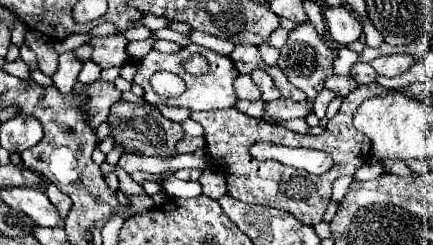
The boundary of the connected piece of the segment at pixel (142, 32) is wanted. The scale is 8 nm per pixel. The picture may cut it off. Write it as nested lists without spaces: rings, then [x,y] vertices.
[[[139,26],[121,32],[128,40],[145,40],[151,36],[152,31],[145,27]]]

